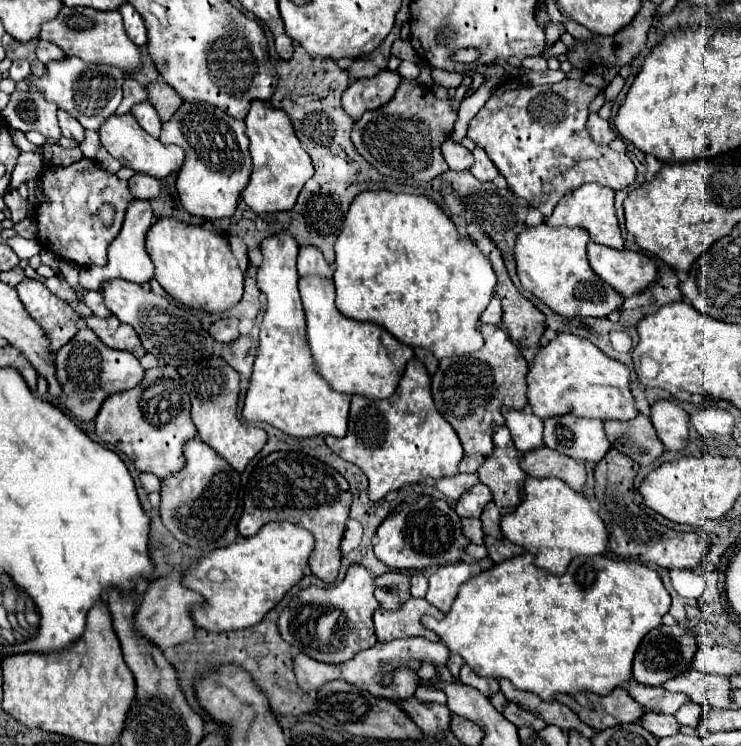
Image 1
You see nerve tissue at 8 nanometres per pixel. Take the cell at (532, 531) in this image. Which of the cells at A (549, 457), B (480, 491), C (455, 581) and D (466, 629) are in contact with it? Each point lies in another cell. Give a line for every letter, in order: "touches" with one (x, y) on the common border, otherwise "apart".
A: touches (560, 480)
B: apart
C: apart
D: touches (566, 567)

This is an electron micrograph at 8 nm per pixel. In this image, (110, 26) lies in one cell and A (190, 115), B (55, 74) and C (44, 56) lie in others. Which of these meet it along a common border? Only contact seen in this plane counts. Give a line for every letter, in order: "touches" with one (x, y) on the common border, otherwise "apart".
A: apart
B: touches (98, 63)
C: touches (54, 44)

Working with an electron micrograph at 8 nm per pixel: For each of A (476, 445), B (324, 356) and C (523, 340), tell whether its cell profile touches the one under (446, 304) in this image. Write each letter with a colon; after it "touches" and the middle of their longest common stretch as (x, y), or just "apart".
A: touches (469, 353)
B: touches (366, 321)
C: touches (485, 257)

